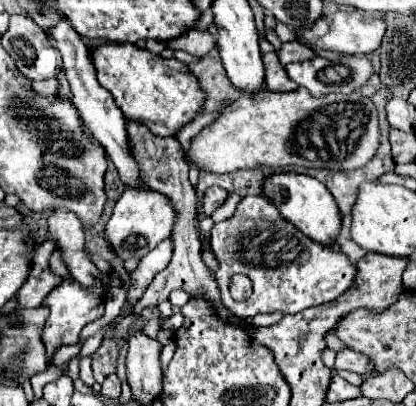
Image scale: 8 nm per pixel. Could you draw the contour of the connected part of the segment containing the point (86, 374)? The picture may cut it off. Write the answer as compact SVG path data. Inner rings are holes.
M84 356L82 360L80 360L80 378L86 382L86 384L94 384L94 376L92 376L92 368L90 368L90 362L92 362L92 358L90 356Z

